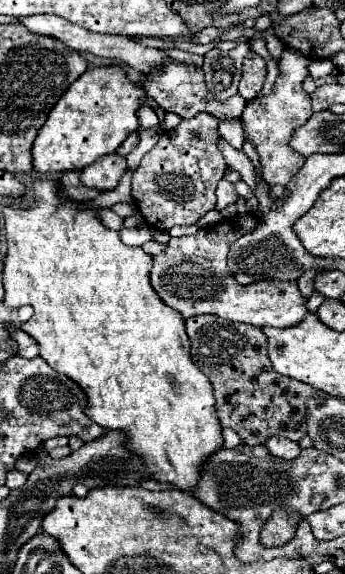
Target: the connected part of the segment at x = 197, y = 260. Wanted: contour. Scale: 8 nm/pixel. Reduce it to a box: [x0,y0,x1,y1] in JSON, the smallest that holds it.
[150,214,306,328]

